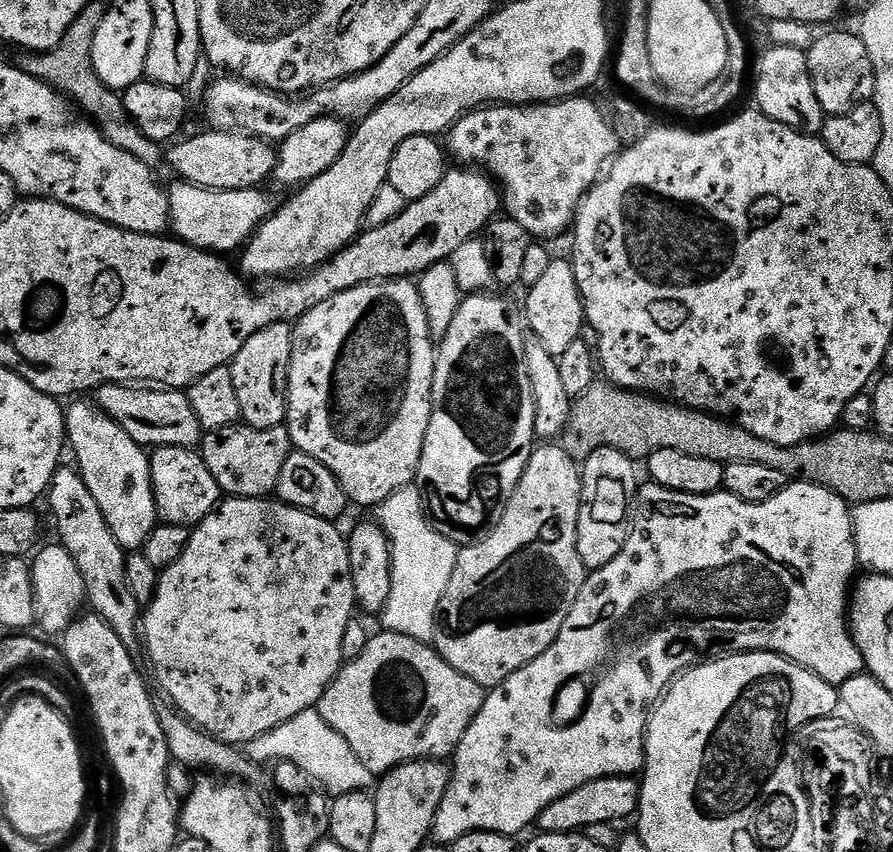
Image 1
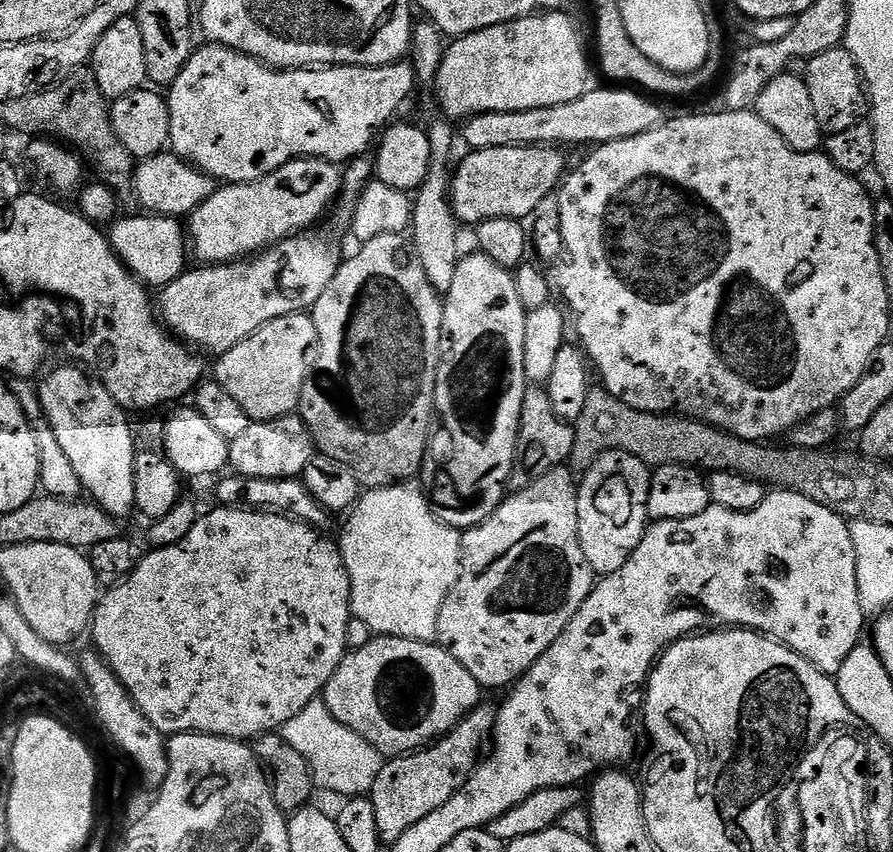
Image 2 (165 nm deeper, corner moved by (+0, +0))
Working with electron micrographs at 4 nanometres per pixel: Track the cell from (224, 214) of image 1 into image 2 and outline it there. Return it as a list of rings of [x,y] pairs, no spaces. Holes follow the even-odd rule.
[[[141,214],[125,215],[123,219],[117,219],[111,225],[113,226],[112,232],[110,231],[112,249],[119,254],[122,263],[140,279],[141,284],[149,289],[159,290],[174,282],[174,278],[178,278],[186,271],[184,264],[186,228],[185,225],[184,228],[180,225],[183,223],[177,217]]]

